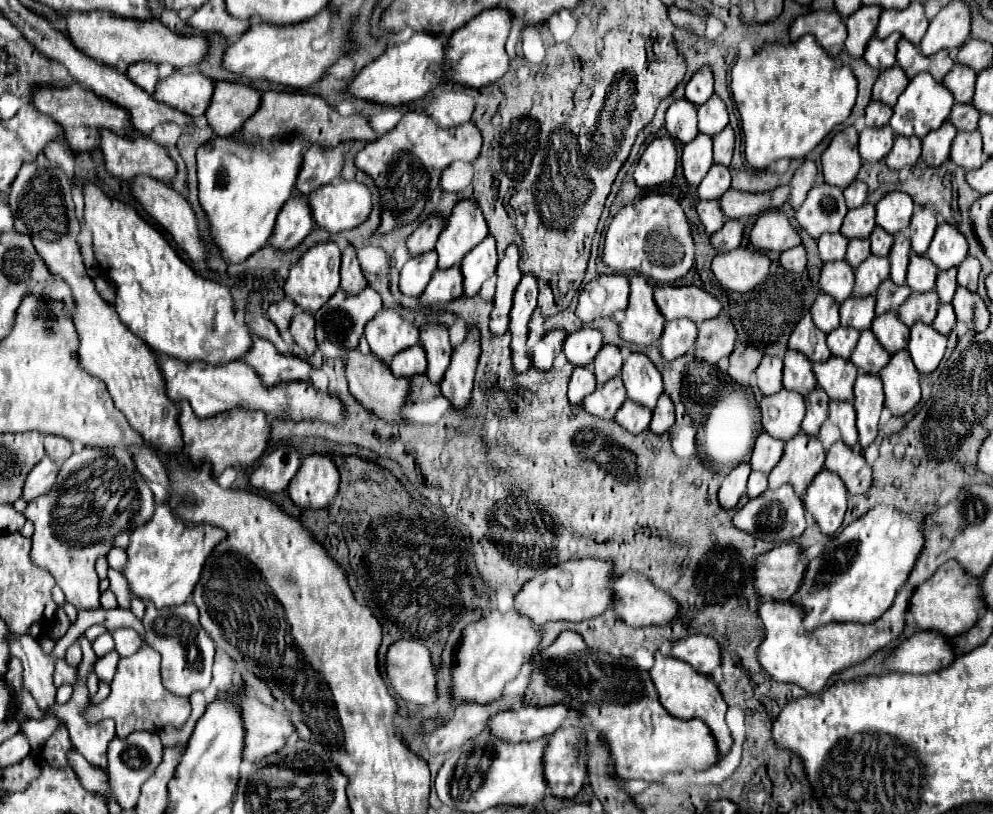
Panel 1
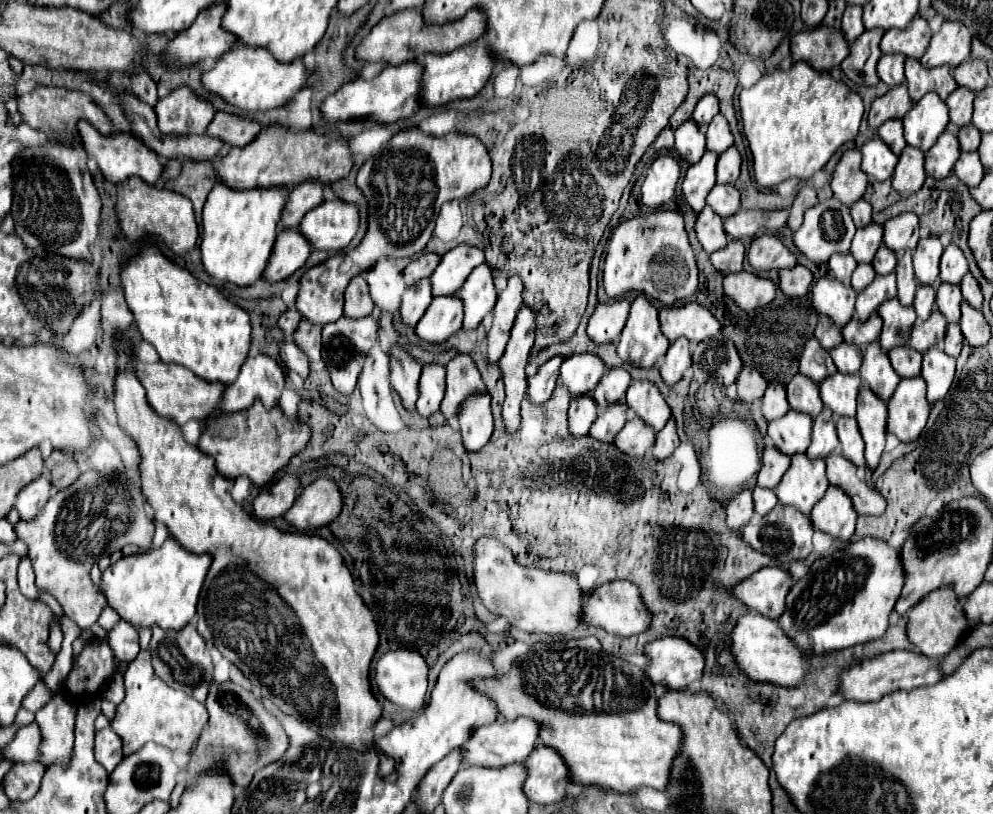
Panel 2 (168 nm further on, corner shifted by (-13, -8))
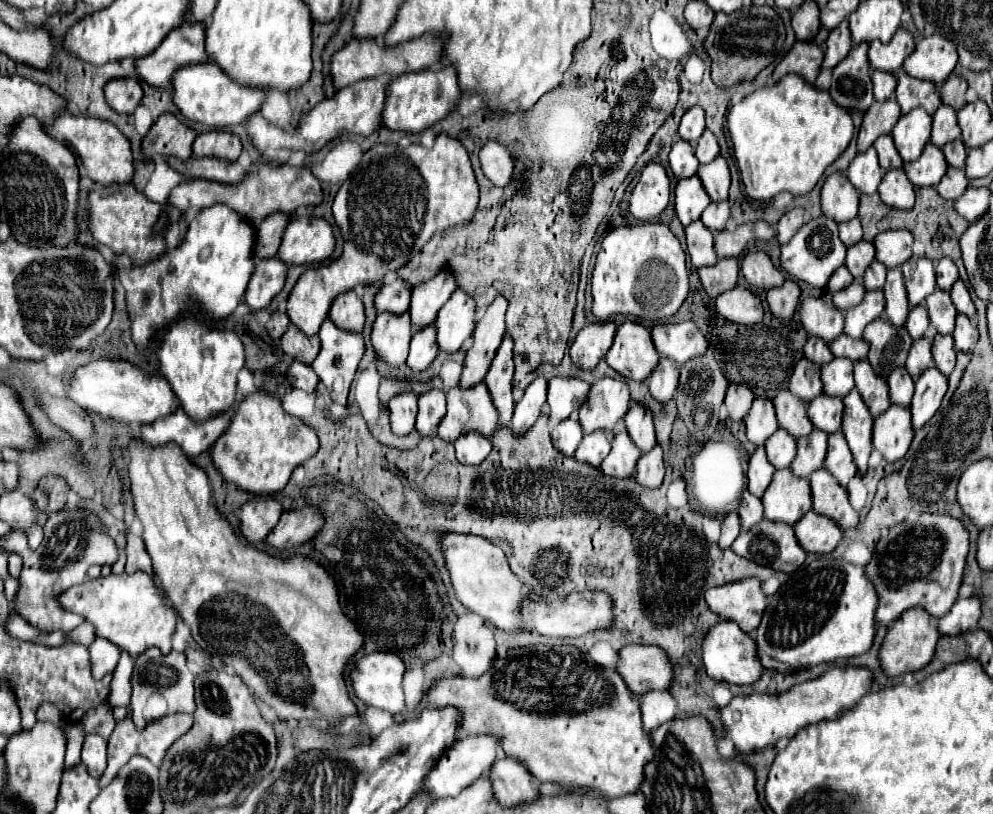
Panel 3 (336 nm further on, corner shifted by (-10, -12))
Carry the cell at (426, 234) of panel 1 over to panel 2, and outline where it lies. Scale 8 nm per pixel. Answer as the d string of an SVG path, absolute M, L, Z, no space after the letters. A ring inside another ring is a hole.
M424 253L416 261L410 261L408 267L402 271L406 287L414 287L418 281L430 277L430 273L436 269L438 263L440 263L440 257L434 253Z

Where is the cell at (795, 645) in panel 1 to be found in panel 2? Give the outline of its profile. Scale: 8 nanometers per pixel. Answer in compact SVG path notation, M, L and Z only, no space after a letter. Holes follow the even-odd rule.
M746 613L740 617L734 625L734 629L728 635L728 649L738 665L738 671L744 673L752 681L762 683L774 683L782 687L794 687L798 685L806 673L808 673L808 657L798 651L798 647L782 633L776 621L762 617L760 613Z

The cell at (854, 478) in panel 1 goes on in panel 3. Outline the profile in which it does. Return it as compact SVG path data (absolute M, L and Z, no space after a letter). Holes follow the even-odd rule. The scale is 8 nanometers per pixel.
M825 467L811 473L811 493L813 509L817 513L835 519L841 529L859 525L859 513L851 507L847 489L841 487L839 481Z

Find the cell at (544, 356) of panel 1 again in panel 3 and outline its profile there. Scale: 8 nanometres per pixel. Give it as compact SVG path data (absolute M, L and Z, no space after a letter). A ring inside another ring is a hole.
M537 377L523 393L521 401L515 405L515 415L513 415L513 431L515 433L525 433L541 415L543 405L547 401L547 379Z

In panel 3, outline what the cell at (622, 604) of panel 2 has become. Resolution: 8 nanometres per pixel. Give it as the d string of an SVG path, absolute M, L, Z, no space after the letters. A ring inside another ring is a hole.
M603 591L571 593L567 599L555 601L555 603L533 601L523 611L523 629L549 635L549 637L579 637L579 635L595 633L595 631L609 631L615 621L613 609L615 609L613 599L607 597L607 593Z

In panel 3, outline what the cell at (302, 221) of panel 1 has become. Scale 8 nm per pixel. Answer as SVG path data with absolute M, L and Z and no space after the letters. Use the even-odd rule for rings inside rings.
M279 257L271 259L257 259L255 271L247 285L245 303L257 311L269 305L269 301L283 289L289 265L283 263Z

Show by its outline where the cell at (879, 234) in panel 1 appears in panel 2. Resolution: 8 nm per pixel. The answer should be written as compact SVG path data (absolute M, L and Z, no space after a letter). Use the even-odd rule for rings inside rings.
M882 245L882 247L878 249L874 261L872 261L872 267L874 267L876 275L888 275L888 273L892 273L894 267L896 267L896 255L894 255L888 247Z

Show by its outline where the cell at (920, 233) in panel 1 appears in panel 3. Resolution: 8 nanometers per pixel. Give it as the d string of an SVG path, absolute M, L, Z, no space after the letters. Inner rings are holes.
M911 257L903 263L903 275L907 285L909 307L915 307L925 301L929 293L935 291L935 265L927 257Z

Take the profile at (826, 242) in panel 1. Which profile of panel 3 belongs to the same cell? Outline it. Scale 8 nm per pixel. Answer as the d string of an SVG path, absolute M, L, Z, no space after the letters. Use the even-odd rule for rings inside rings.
M843 265L843 267L839 267L839 269L831 275L831 279L829 279L829 283L827 283L827 289L835 293L835 291L847 287L851 281L853 281L853 275L851 275L849 269Z

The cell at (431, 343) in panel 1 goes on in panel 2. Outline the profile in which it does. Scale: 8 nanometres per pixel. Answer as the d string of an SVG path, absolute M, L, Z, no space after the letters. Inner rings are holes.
M458 355L446 367L446 397L440 407L442 415L446 419L456 417L464 399L474 393L486 393L486 385L476 363L470 357Z

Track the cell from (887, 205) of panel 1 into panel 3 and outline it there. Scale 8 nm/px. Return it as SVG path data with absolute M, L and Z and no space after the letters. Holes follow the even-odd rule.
M891 229L883 231L875 237L875 249L877 249L877 261L881 261L887 269L903 265L911 257L911 243L913 233L907 229Z

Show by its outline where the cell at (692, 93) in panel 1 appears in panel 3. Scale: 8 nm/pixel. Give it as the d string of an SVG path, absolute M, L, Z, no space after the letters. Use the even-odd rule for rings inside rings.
M691 107L681 119L679 137L691 143L691 141L697 141L703 131L705 131L705 113L699 107Z

